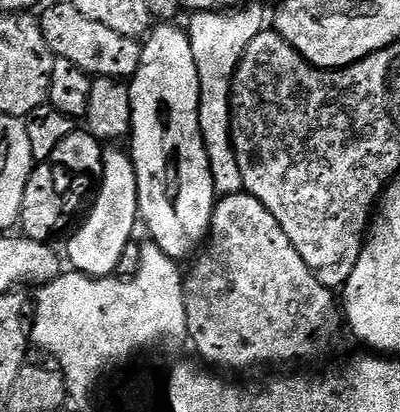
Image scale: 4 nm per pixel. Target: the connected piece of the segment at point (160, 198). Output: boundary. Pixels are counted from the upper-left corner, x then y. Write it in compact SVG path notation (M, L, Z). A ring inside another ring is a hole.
M169 21L154 26L141 43L139 69L129 83L133 114L131 158L137 174L139 219L149 230L148 238L157 243L167 257L184 261L206 242L219 188L211 177L207 149L199 129L199 69L195 69L195 53L191 53L188 34L173 26L177 25Z

